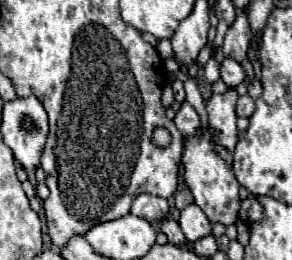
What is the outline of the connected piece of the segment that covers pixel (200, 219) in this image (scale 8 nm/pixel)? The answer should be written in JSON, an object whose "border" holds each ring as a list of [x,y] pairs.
{"border":[[[193,203],[193,205],[187,205],[183,211],[181,211],[181,217],[179,217],[179,225],[183,229],[183,235],[189,243],[195,243],[197,239],[205,237],[211,233],[211,225],[209,225],[209,219],[205,217],[205,213]]]}

